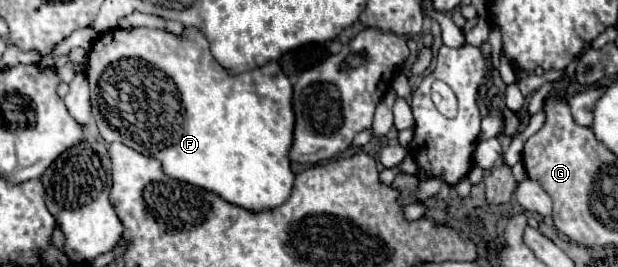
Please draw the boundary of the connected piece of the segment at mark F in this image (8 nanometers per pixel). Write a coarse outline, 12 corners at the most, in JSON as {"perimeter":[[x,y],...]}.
{"perimeter":[[197,28],[99,34],[105,142],[263,212],[291,196],[291,82]]}

